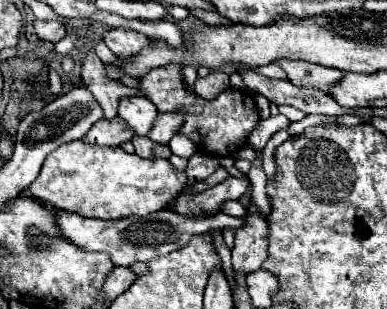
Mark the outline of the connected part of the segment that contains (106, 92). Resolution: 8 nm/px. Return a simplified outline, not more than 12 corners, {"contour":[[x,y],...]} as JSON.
{"contour":[[96,53],[82,63],[82,85],[94,95],[104,119],[114,119],[118,101],[136,89],[108,77]]}

